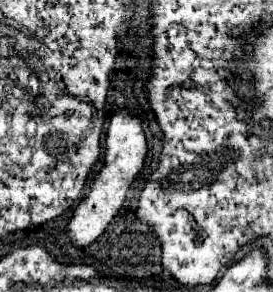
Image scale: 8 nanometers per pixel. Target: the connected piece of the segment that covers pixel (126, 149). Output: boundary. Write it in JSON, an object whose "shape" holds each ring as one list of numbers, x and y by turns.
{"shape":[[117,110,113,114,109,130,107,130,103,164,101,164,99,172,95,174,87,196,77,204,69,224,65,226,67,236,69,236,73,246,77,246,77,248,89,246,105,232,105,228,109,226,109,222,113,220,113,216,119,212,121,204,125,202,127,192,131,188,131,182,135,180,137,172,143,168,145,154,147,154,147,140,145,140,141,120,127,110]]}

